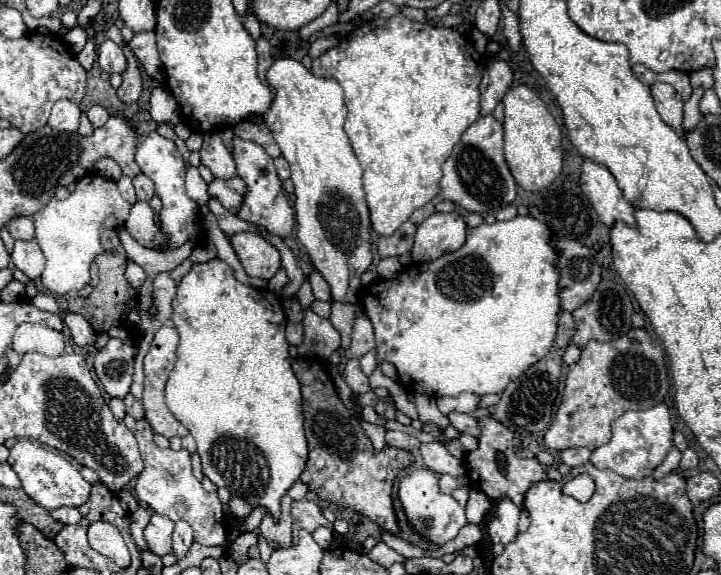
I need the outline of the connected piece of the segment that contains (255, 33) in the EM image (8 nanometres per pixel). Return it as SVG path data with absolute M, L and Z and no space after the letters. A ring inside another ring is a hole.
M247 11L247 15L245 15L245 19L243 19L243 25L245 25L245 29L247 29L247 33L257 41L259 37L261 37L261 29L259 29L259 21L255 19L255 15L253 13L249 13Z

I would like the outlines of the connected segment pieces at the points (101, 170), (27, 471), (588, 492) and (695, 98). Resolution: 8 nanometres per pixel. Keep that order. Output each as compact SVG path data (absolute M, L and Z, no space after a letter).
M99 159L95 163L95 173L99 173L105 179L115 179L115 181L121 177L121 169L113 159Z
M21 439L15 443L15 447L11 449L9 455L9 465L11 469L19 475L21 479L21 487L23 491L41 507L45 509L57 509L63 505L69 507L79 507L83 503L89 501L89 491L91 491L91 483L87 483L79 469L75 467L75 463L63 455L57 455L49 449L45 449L43 445L35 443L35 441L27 441Z
M577 475L571 481L567 481L561 491L563 491L563 495L571 495L577 501L587 503L591 499L591 495L595 493L595 483L589 475Z
M697 87L693 89L693 95L689 97L689 101L685 103L685 119L683 119L683 125L685 125L685 131L693 129L699 121L701 121L701 111L699 111L699 101L703 97L705 89L703 87Z

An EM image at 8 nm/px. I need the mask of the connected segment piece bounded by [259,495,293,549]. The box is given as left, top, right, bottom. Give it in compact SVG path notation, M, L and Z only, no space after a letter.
M285 495L281 499L281 517L279 521L275 521L271 517L271 513L265 513L261 525L259 525L259 533L267 539L267 543L277 549L277 547L289 547L291 545L291 497Z

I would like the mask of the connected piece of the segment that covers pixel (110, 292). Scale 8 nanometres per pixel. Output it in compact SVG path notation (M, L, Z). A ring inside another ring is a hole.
M105 231L101 241L103 241L103 247L105 247L105 253L95 257L95 263L99 267L99 283L85 299L77 299L77 301L71 303L71 309L79 311L95 327L97 333L99 331L108 331L114 325L121 326L126 324L128 313L136 308L139 299L138 292L127 283L127 279L123 275L127 255L125 255L123 247L119 245L119 239L117 239L115 231ZM105 307L107 307L107 313L103 313Z

